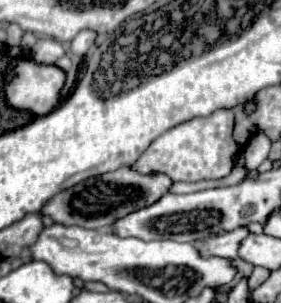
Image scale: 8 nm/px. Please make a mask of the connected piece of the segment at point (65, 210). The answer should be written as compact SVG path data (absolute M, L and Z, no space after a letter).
M132 165L120 167L118 171L110 171L106 175L90 177L66 191L60 191L42 207L42 213L48 215L54 223L62 223L66 227L78 225L84 229L108 229L114 219L122 219L122 215L130 215L130 211L140 211L142 207L154 205L164 193L168 193L172 179L168 175L142 175Z

